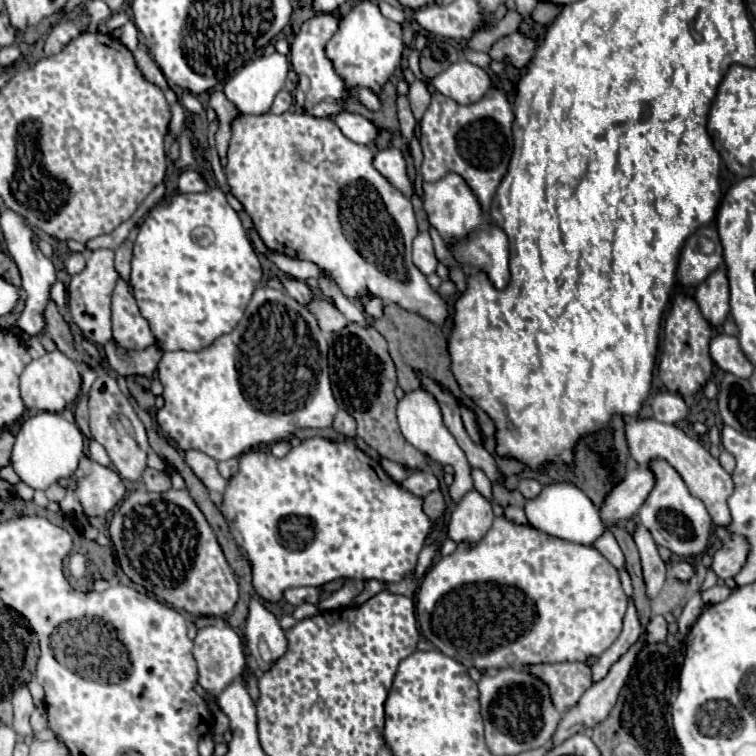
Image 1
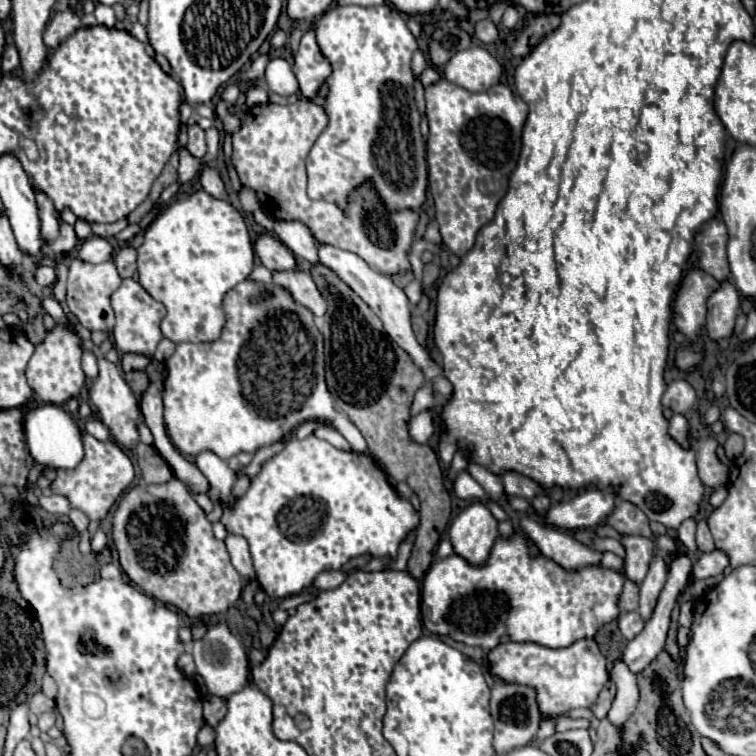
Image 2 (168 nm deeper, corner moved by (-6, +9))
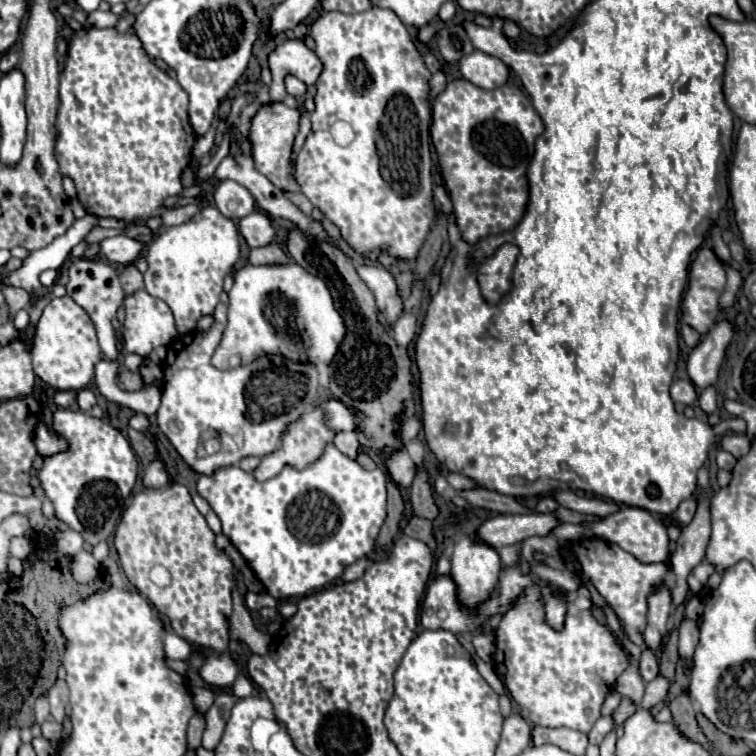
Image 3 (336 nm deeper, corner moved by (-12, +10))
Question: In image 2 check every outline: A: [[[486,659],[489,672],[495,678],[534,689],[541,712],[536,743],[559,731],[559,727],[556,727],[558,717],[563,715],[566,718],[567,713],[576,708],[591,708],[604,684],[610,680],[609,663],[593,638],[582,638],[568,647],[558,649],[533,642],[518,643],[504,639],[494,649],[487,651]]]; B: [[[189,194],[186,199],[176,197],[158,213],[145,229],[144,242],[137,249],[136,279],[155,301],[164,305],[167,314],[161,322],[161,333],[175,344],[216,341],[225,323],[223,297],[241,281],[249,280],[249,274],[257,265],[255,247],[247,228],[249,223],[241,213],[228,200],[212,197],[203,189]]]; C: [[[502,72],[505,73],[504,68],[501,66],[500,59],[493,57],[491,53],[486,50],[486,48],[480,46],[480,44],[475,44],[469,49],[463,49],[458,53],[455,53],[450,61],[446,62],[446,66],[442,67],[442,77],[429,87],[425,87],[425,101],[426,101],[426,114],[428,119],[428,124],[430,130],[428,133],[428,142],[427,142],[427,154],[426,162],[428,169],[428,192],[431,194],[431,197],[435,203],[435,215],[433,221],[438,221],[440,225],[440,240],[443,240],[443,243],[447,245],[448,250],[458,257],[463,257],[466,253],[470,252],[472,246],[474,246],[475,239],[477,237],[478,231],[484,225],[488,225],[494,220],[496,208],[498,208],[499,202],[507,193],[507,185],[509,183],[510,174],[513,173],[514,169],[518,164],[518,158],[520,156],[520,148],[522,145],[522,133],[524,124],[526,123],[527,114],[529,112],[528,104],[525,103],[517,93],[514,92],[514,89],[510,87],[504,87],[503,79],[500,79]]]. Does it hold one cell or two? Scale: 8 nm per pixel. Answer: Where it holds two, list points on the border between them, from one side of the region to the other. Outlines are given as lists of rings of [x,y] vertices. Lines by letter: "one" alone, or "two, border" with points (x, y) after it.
A: one
B: one
C: two, border (442, 77), (444, 76), (448, 80), (471, 91), (483, 90), (502, 82)

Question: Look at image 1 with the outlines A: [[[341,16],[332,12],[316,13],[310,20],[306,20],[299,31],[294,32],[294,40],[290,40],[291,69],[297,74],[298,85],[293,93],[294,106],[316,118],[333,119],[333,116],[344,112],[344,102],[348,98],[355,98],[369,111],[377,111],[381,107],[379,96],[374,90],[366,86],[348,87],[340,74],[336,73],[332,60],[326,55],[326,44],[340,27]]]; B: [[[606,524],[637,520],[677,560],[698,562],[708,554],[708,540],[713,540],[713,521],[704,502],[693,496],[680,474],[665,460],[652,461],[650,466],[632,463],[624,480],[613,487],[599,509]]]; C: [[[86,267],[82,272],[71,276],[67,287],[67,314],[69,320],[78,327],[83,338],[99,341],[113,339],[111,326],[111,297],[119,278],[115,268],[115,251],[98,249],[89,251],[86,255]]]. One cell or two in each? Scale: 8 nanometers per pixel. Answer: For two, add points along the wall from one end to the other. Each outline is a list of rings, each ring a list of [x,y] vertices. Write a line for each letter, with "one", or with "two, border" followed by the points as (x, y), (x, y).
A: one
B: two, border (650, 466), (655, 475), (655, 483), (651, 492), (637, 511), (636, 519)
C: one

